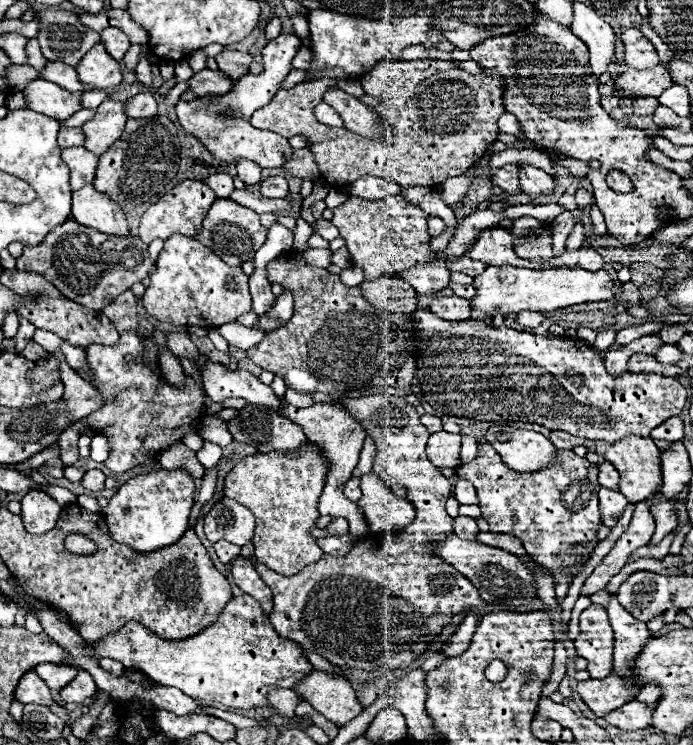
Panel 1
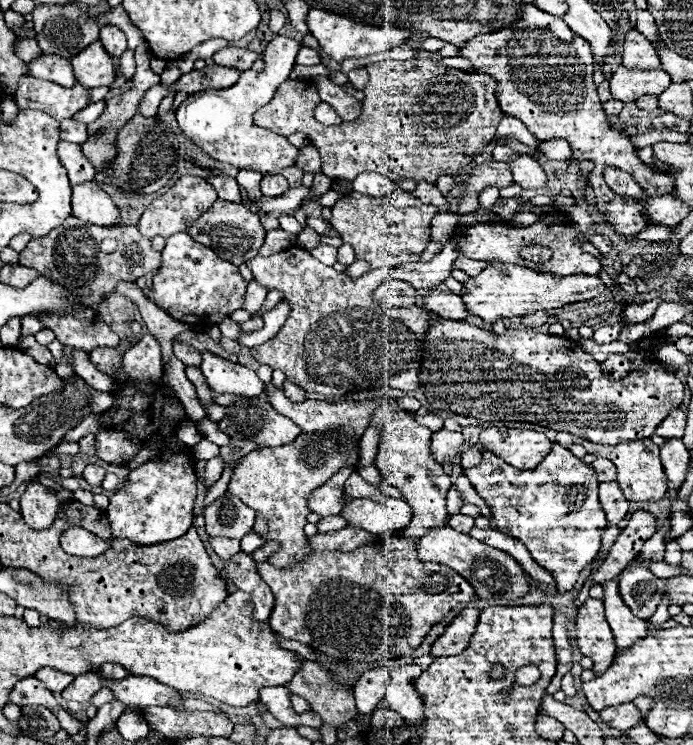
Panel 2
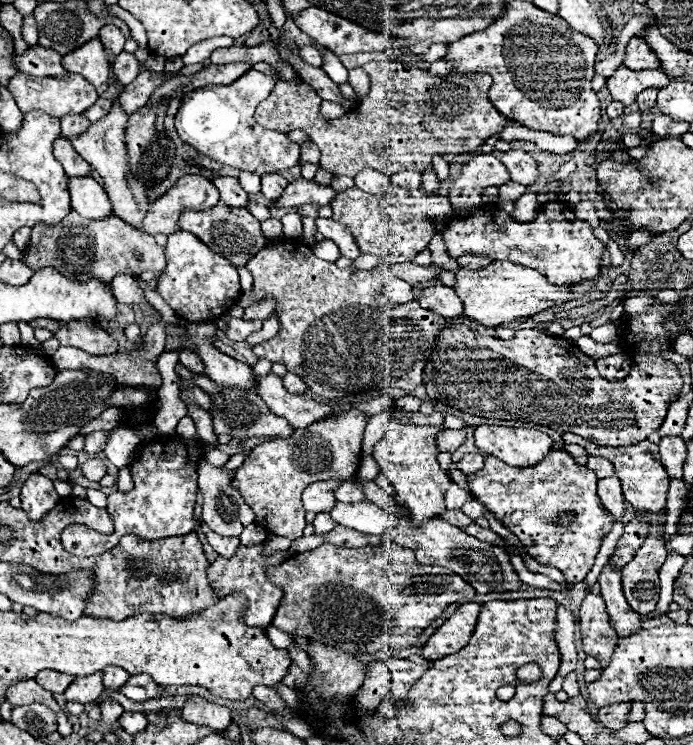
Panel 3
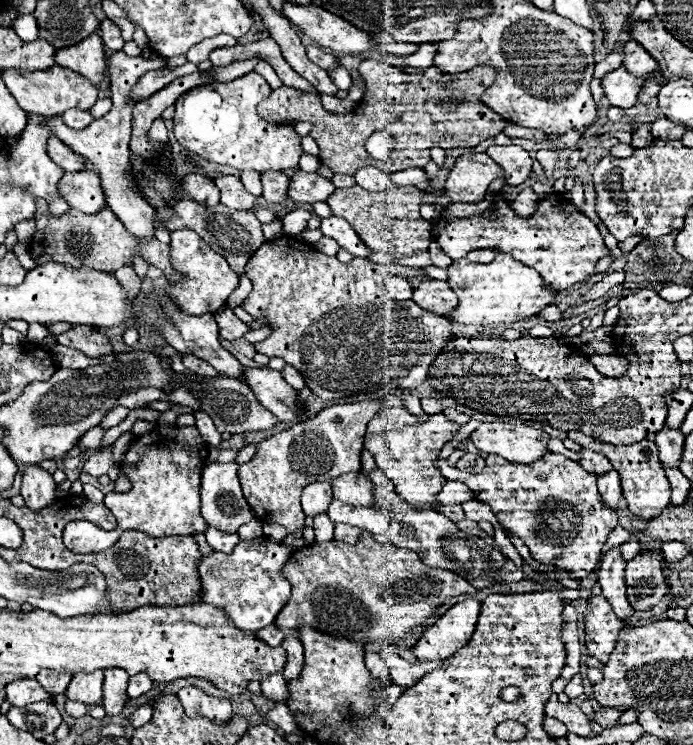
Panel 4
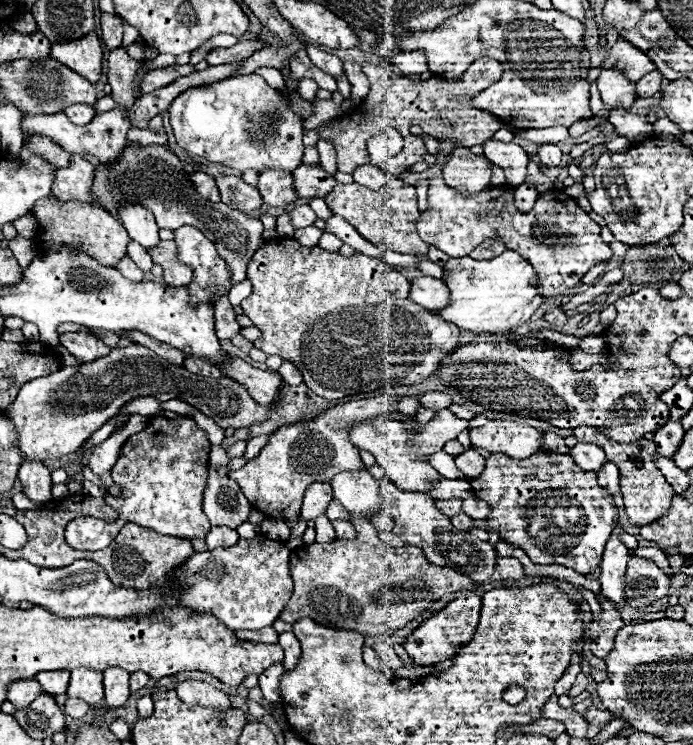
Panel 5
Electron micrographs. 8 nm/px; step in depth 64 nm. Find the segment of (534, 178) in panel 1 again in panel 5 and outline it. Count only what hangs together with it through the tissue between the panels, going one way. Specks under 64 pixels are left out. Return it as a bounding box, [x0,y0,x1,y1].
[484,138,530,188]

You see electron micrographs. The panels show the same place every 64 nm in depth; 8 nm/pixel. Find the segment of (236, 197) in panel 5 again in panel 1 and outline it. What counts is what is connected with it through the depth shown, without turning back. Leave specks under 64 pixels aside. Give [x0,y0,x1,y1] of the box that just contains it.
[204,174,234,198]

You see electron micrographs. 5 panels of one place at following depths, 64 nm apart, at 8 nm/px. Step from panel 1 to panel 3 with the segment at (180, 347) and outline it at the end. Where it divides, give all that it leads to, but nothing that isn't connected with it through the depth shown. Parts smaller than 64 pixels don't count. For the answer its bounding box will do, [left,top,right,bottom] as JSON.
[178,350,204,374]

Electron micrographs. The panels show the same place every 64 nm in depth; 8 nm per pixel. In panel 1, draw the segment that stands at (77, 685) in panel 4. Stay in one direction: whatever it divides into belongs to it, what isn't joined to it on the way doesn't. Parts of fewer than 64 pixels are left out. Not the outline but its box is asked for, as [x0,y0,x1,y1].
[60,670,98,704]

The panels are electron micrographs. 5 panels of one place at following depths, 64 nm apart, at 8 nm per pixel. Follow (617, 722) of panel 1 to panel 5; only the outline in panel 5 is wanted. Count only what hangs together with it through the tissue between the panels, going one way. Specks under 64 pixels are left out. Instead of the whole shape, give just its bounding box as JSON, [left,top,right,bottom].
[584,706,616,728]

